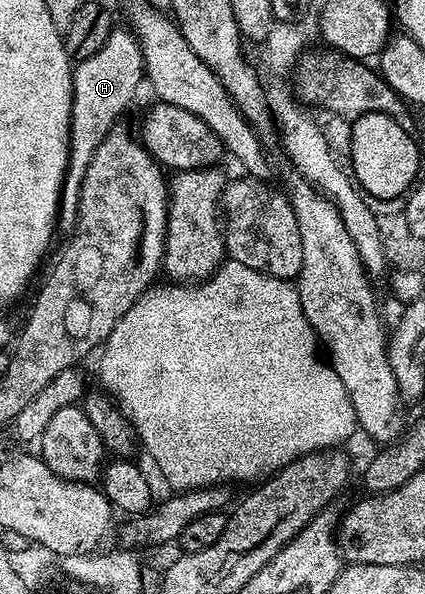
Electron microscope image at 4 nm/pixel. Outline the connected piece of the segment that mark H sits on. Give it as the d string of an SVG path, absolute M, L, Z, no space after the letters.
M125 26L114 27L112 34L107 38L107 42L103 42L103 46L99 46L99 50L96 54L91 54L91 58L86 60L76 61L73 69L73 101L71 102L71 126L69 127L69 165L65 171L65 181L61 186L61 202L59 205L59 220L62 225L72 226L77 221L77 207L79 206L79 190L83 186L83 174L87 174L87 166L91 166L91 157L95 154L95 150L99 148L99 142L103 142L103 138L112 130L112 128L118 127L121 115L129 108L129 103L137 96L137 87L143 84L143 77L145 74L145 59L141 53L141 47L137 41L136 36L133 35L132 31Z

